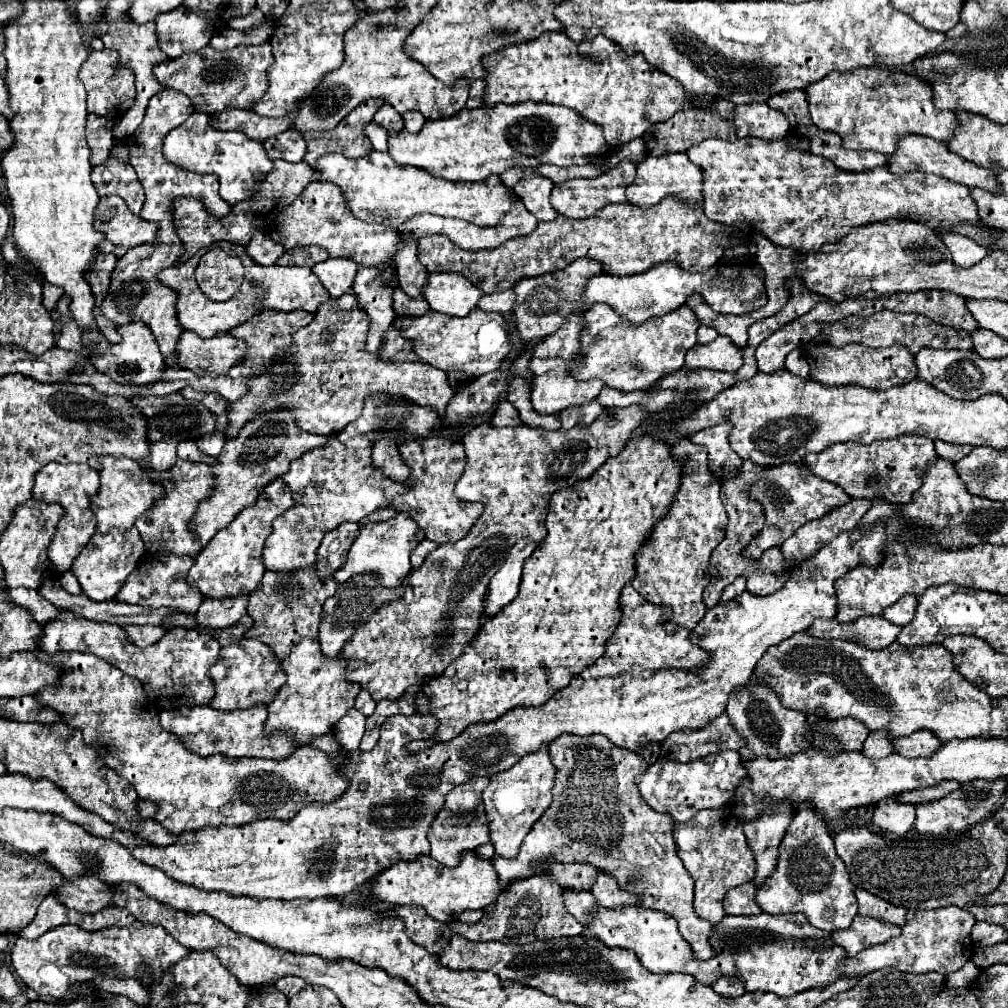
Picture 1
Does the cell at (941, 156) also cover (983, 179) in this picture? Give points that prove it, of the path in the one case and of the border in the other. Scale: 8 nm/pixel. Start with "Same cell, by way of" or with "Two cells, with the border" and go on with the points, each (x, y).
Same cell, by way of (958, 165)

